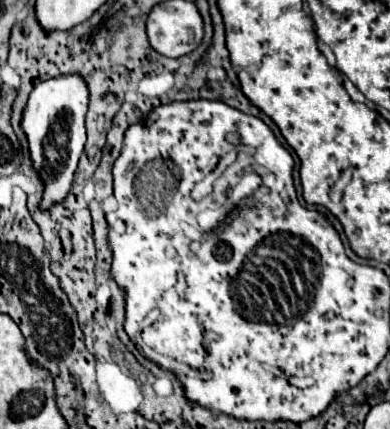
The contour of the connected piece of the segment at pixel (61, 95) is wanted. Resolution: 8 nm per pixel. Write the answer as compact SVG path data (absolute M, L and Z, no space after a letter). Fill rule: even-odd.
M79 75L55 77L39 83L25 105L21 117L21 129L29 143L31 165L41 177L45 189L39 201L41 211L49 211L53 205L63 203L71 191L73 173L85 145L85 113L87 113L89 91Z

